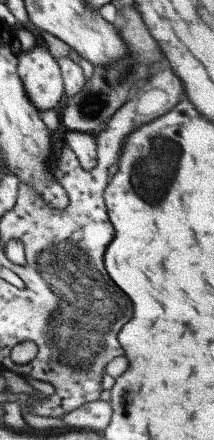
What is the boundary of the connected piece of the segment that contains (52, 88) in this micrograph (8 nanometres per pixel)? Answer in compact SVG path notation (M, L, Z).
M34 45L30 50L18 54L17 75L23 84L24 95L38 112L59 110L64 101L63 80L56 59L46 49Z

